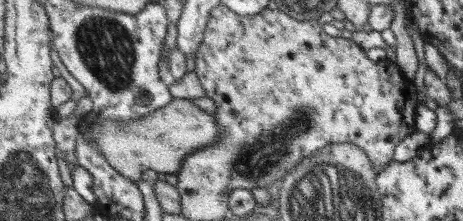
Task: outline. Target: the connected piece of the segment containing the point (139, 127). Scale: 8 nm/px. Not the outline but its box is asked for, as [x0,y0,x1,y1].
[83,99,221,182]

